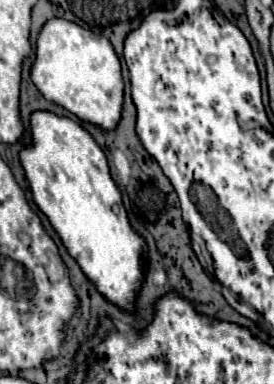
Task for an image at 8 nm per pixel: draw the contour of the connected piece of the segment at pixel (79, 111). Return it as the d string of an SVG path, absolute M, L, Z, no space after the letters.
M53 18L39 32L31 80L45 100L65 108L79 120L103 132L117 128L123 112L123 78L119 58L105 36L93 34L73 22Z

